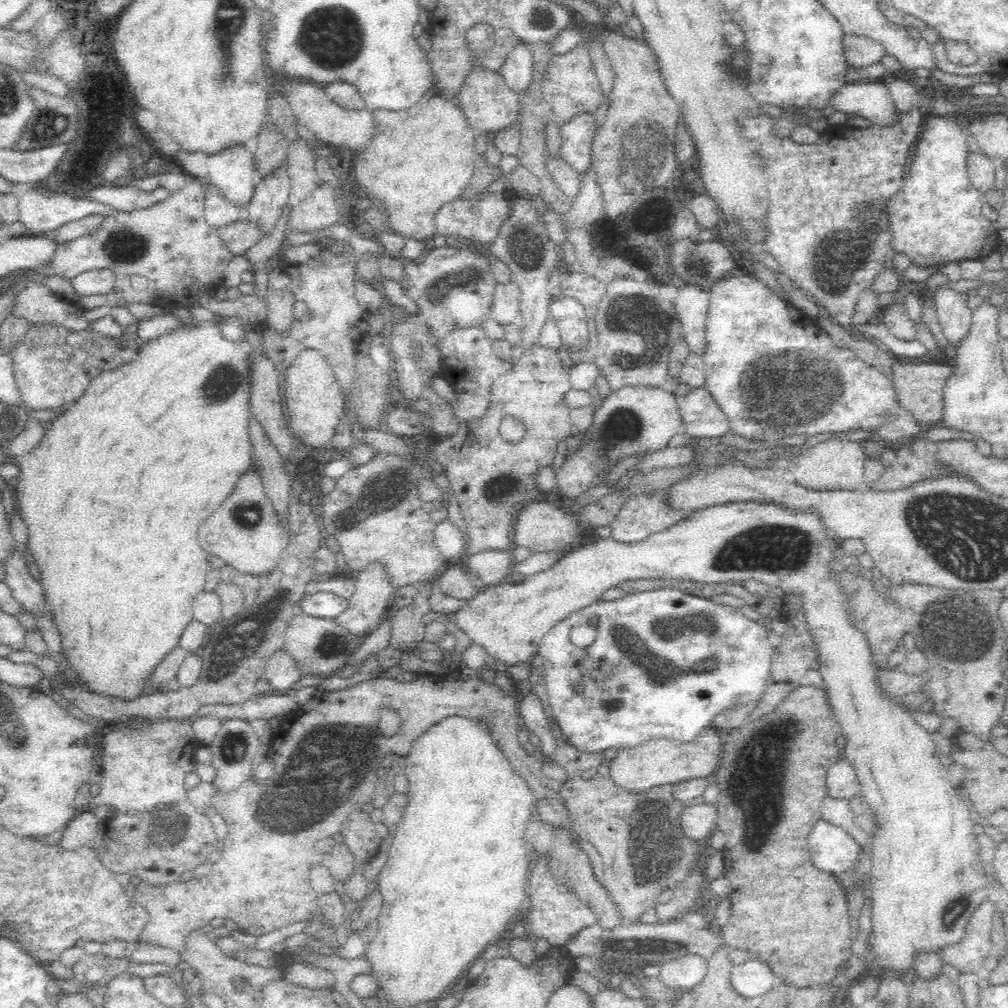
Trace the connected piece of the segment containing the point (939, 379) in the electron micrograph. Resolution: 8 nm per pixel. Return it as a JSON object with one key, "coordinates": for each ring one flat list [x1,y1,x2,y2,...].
{"coordinates":[[897,359,891,369,889,377,896,397,897,410,908,412,914,418,914,422,929,424,929,426,931,424,938,425,942,412,942,386,950,376,953,367,928,360,926,362,910,363]]}

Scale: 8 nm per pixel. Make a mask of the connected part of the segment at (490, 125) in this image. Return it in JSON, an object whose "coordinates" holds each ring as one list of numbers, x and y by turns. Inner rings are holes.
{"coordinates":[[476,67,469,74,459,95,460,110,466,115,468,124,475,132,495,135,506,126,517,124,519,120,519,97,508,89,502,75,496,72,484,71]]}

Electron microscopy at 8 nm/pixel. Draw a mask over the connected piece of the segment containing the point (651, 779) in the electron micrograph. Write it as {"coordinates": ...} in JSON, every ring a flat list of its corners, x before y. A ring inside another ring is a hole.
{"coordinates":[[711,726,690,742,652,739,634,748,620,749,609,764,611,779,626,790,646,790,653,786,678,784,692,778,710,778,721,758,722,732]]}

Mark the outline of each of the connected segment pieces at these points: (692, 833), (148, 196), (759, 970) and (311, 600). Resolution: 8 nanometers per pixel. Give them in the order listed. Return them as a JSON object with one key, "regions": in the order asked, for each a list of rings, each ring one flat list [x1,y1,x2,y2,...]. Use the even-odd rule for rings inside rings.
{"regions":[[[705,802,691,807,686,807,678,816,678,826,680,826,680,836,692,842,704,838,715,830,714,827,714,806]],[[129,182,125,187,99,186,91,190,86,198,97,200,113,211,129,213,149,209,151,206,158,204,160,202,160,187,148,192,134,184,129,184]],[[748,960,740,966,734,966,730,972,730,986,742,998,756,998,770,992,778,980,772,978,772,972,758,960]],[[322,590,316,594,305,595,299,611,321,619,333,619,342,614,349,605,349,599,330,591]]]}

